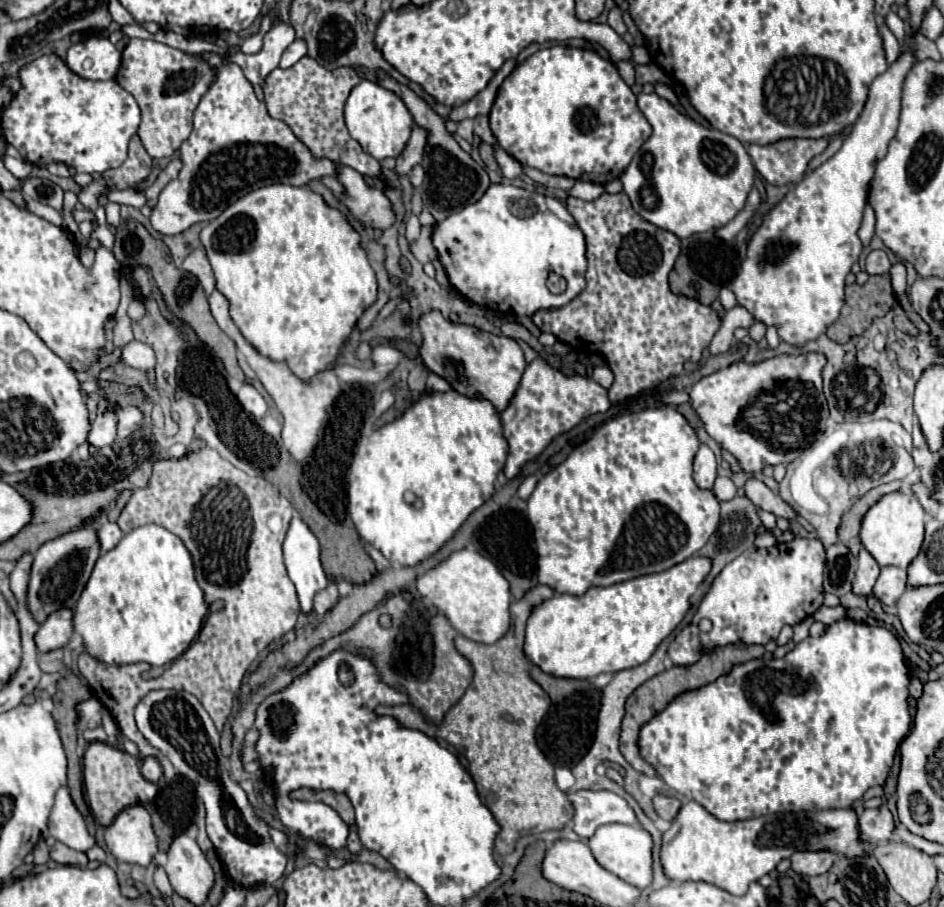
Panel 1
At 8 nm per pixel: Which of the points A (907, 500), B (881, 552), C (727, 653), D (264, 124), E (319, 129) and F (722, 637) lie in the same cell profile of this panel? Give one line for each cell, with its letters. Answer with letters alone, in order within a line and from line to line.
A B
C
D
E
F

